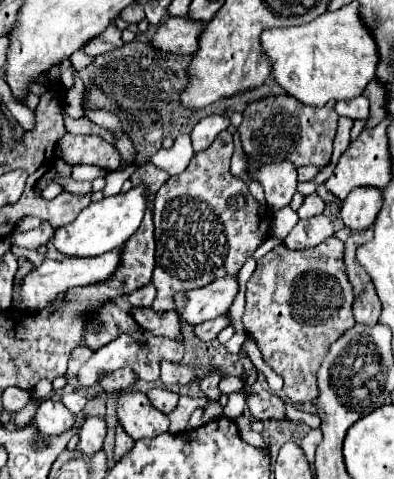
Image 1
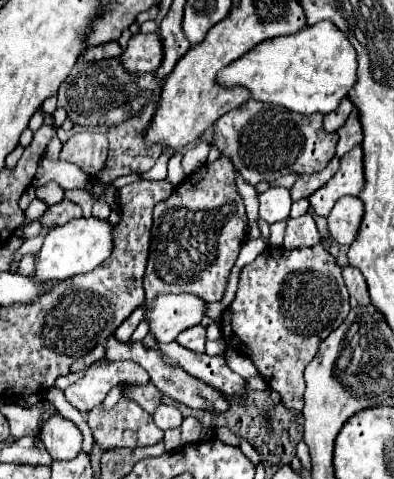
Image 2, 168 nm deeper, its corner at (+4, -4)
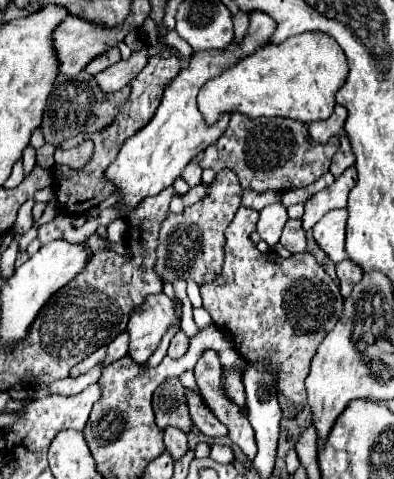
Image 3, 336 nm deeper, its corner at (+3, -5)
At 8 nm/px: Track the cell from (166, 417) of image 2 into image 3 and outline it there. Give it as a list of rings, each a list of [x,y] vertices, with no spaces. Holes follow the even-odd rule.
[[[174,426],[164,428],[164,444],[166,444],[166,450],[172,454],[174,460],[178,460],[188,450],[186,434],[182,430],[176,430]]]

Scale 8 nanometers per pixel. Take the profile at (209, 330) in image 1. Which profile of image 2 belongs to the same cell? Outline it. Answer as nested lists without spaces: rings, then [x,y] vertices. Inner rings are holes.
[[[195,325],[195,327],[179,333],[175,341],[177,341],[181,347],[185,347],[185,349],[203,353],[203,351],[205,351],[205,327]]]

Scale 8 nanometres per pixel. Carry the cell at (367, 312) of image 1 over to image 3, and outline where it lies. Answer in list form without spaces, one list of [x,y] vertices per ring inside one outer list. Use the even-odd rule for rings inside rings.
[[[352,260],[338,262],[336,264],[336,274],[338,274],[338,280],[340,280],[340,292],[344,294],[344,298],[348,298],[348,294],[356,286],[356,282],[360,282],[360,278],[364,276],[362,268],[358,264],[354,264]]]

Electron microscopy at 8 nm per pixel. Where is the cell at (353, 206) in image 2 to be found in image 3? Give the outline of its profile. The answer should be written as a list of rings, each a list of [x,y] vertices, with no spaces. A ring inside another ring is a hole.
[[[338,208],[322,216],[322,220],[314,226],[314,240],[328,254],[332,262],[340,262],[346,258],[344,240],[346,240],[346,218],[348,210]]]

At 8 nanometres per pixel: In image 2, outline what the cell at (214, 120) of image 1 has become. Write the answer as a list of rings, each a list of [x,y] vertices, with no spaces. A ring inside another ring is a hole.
[[[199,141],[191,151],[187,151],[187,153],[183,155],[183,161],[181,161],[183,171],[185,171],[187,175],[195,173],[197,169],[201,169],[201,167],[205,165],[207,155],[209,155],[209,143],[207,143],[207,141]]]

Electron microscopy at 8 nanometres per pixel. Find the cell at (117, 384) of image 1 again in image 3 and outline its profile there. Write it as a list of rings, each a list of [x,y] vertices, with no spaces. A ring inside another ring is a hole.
[[[168,378],[156,388],[152,406],[156,414],[156,424],[160,428],[176,426],[188,432],[194,426],[188,414],[188,406],[184,406],[184,386],[178,378]]]

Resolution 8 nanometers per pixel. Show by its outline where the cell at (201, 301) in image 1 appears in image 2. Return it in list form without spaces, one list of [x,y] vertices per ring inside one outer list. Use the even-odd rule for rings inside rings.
[[[189,293],[181,295],[159,295],[151,307],[145,307],[143,319],[149,323],[149,333],[159,343],[171,343],[175,337],[197,325],[203,319],[205,303]]]

